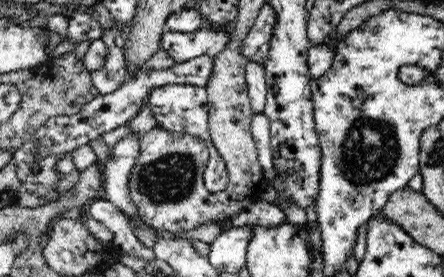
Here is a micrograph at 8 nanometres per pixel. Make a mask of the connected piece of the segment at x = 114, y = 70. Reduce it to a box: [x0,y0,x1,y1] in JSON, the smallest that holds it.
[90,29,126,94]

